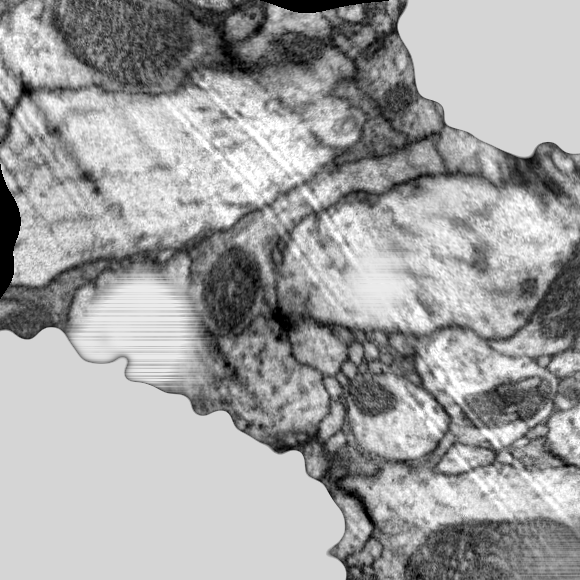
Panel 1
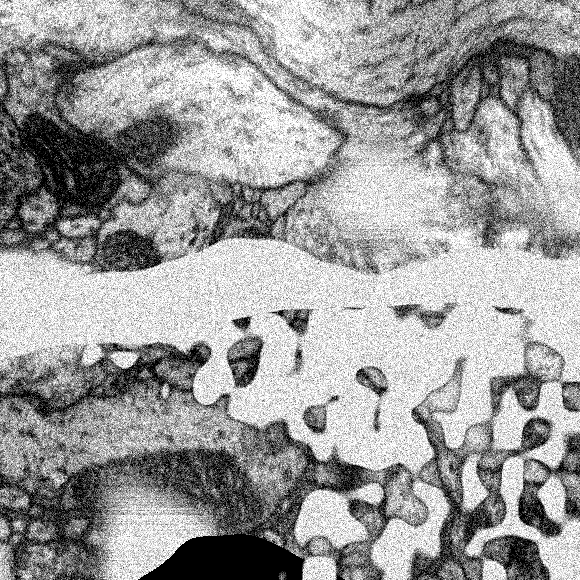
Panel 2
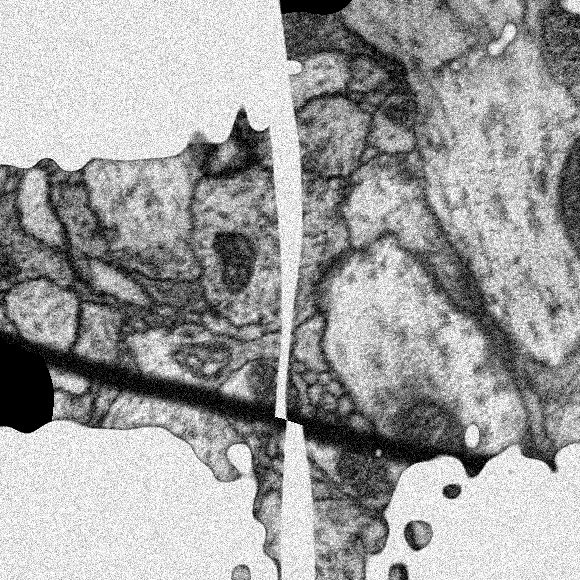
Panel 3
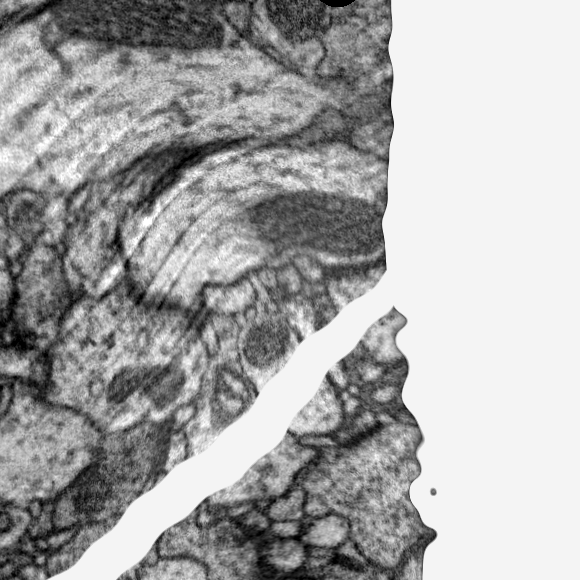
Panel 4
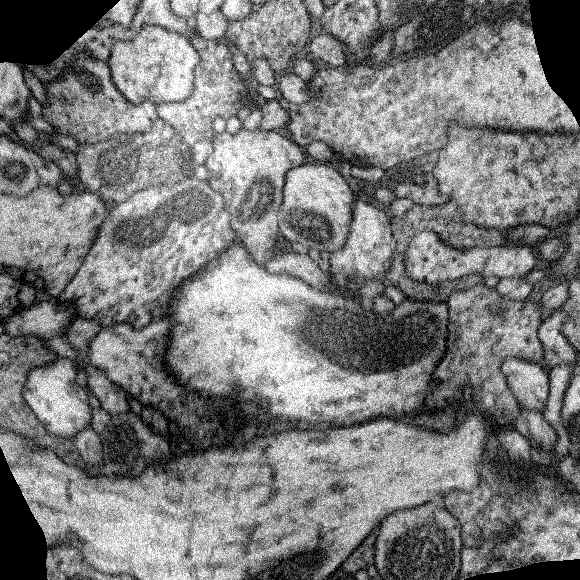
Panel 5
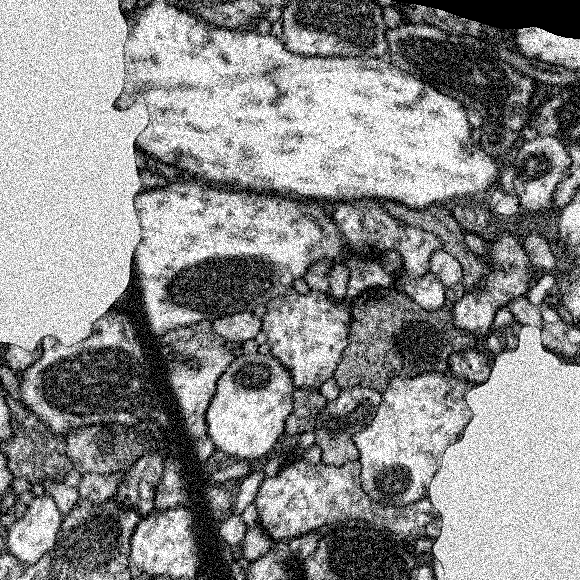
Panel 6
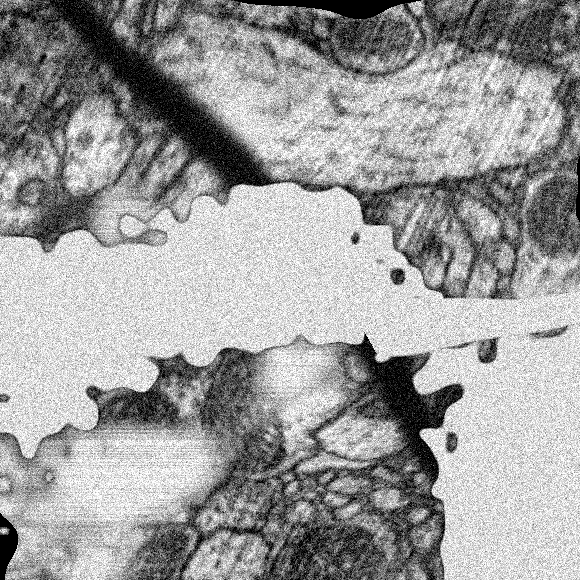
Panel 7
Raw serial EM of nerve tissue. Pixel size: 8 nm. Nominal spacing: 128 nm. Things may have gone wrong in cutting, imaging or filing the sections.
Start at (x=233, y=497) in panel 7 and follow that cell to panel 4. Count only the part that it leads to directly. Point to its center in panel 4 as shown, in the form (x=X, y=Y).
(x=230, y=566)

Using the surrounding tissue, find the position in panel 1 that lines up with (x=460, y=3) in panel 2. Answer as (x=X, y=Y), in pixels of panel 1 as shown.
(x=143, y=177)

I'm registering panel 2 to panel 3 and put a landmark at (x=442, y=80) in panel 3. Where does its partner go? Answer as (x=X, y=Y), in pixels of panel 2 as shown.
(x=481, y=7)

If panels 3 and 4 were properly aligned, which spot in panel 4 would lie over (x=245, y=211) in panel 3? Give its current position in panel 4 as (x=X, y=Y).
(x=94, y=365)

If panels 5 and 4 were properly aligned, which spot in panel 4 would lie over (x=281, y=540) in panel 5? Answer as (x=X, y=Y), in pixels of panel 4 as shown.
(x=175, y=58)

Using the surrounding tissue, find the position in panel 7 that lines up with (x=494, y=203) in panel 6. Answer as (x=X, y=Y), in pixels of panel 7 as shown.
(x=533, y=149)

